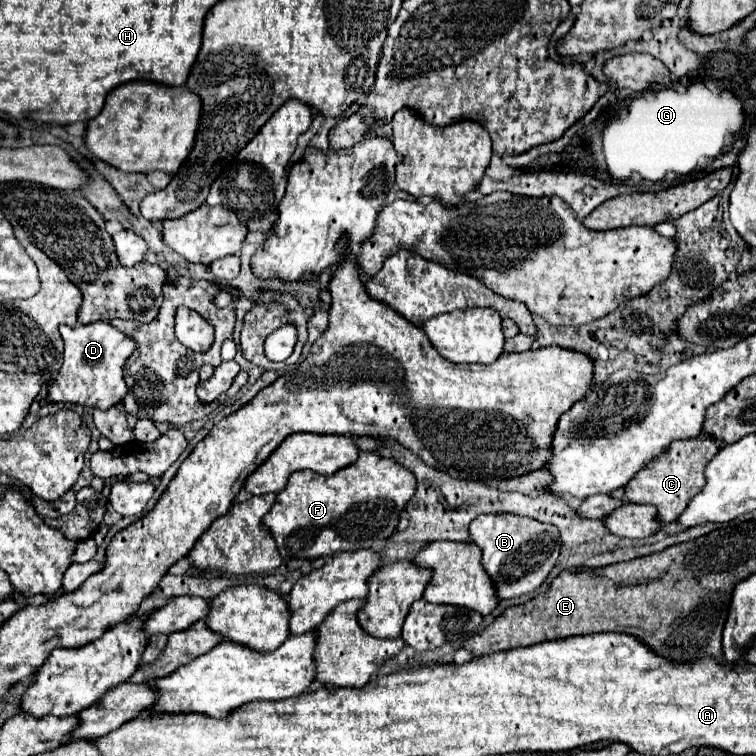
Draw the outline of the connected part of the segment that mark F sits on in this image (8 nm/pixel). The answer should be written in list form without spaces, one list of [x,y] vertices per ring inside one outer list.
[[[360,452],[360,460],[352,468],[338,470],[332,476],[320,476],[310,470],[294,472],[288,480],[288,486],[276,494],[272,510],[264,516],[262,524],[268,528],[270,536],[276,540],[276,546],[284,560],[316,560],[322,556],[334,556],[336,552],[356,552],[356,550],[382,550],[386,540],[392,536],[400,514],[404,512],[406,502],[416,492],[416,478],[404,466],[392,458],[382,458],[376,452]]]

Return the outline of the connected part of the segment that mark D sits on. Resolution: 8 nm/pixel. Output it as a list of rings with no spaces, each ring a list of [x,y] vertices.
[[[108,322],[78,324],[74,328],[60,326],[64,340],[64,362],[56,380],[48,386],[52,402],[70,402],[86,408],[112,408],[128,392],[124,382],[124,364],[136,352],[136,340],[120,332]]]

